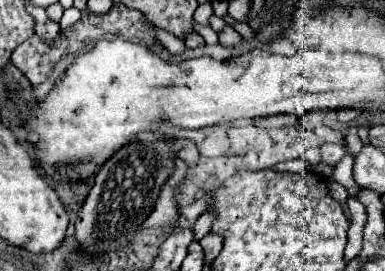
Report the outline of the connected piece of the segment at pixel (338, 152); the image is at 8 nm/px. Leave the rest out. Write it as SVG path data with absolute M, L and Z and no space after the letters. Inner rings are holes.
M323 144L321 146L321 160L329 166L335 166L345 156L345 150L341 144Z

